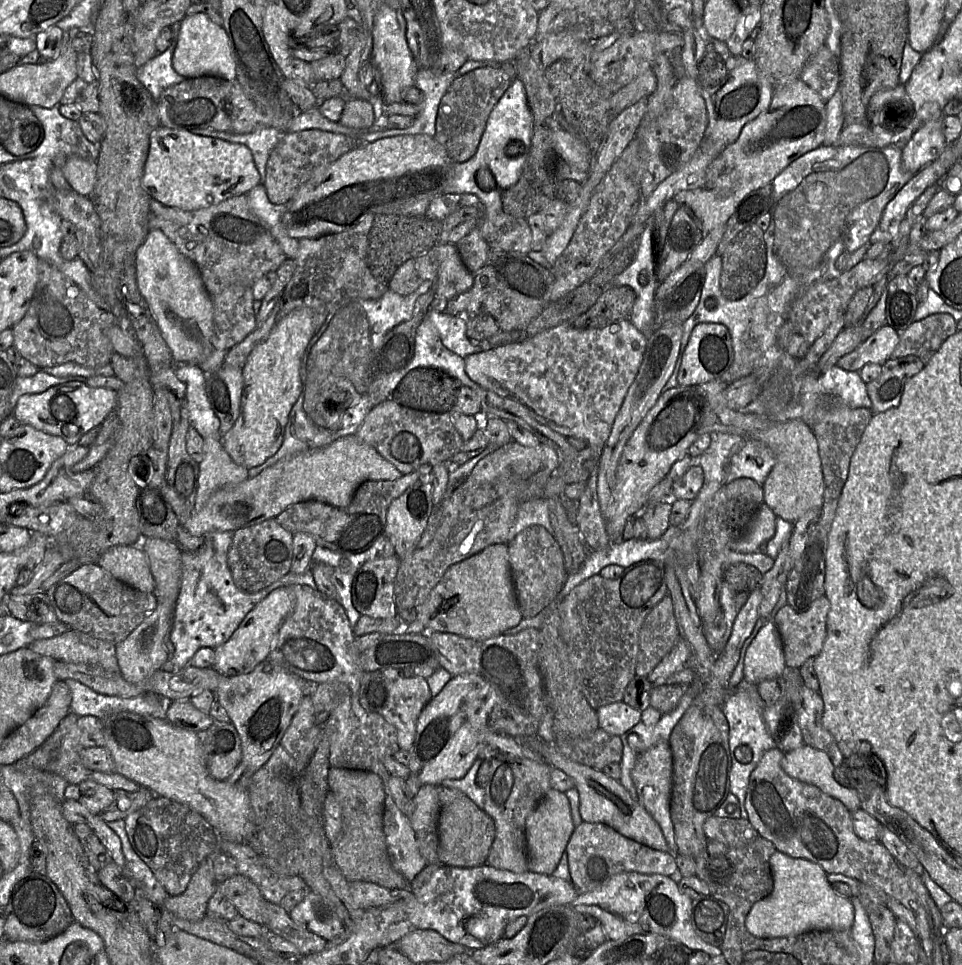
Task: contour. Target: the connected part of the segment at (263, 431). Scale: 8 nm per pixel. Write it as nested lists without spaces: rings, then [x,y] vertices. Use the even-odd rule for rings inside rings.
[[[309,306],[293,310],[274,326],[269,336],[258,344],[247,358],[242,369],[244,388],[239,416],[233,427],[221,436],[222,445],[232,460],[238,465],[247,469],[261,465],[281,447],[290,411],[302,390],[300,378],[302,357],[309,342],[323,325],[326,316],[327,312],[321,314]]]

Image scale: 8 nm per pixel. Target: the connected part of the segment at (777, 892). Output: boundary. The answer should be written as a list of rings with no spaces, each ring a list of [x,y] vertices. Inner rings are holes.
[[[776,850],[770,857],[770,867],[773,890],[752,906],[745,920],[745,926],[752,935],[779,938],[810,931],[851,930],[854,923],[853,903],[833,890],[827,873],[819,865]]]

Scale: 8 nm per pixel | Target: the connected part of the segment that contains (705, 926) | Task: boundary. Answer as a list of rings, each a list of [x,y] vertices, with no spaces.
[[[711,895],[692,900],[691,923],[705,942],[721,947],[729,914],[728,906]]]

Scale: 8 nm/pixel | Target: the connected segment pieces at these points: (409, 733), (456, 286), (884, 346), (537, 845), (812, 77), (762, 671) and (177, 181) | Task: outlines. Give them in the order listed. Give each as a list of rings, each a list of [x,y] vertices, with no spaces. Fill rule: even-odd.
[[[381,671],[364,672],[360,681],[359,700],[363,708],[381,715],[397,732],[399,747],[408,751],[414,742],[416,723],[432,695],[425,678],[419,676],[386,679]]]
[[[452,243],[441,247],[435,296],[452,300],[471,289],[473,283],[474,275],[464,265],[457,247]]]
[[[886,324],[855,350],[841,357],[837,366],[858,372],[867,364],[881,365],[890,359],[899,340],[899,333]]]
[[[550,789],[526,819],[525,837],[528,871],[551,875],[565,852],[574,829],[571,809],[565,792]]]
[[[824,45],[806,63],[801,75],[806,85],[827,102],[839,87],[840,67],[838,58]]]
[[[767,620],[746,649],[744,656],[743,680],[759,684],[766,679],[780,678],[786,669],[782,639],[775,621]]]
[[[161,125],[150,135],[141,183],[151,199],[164,206],[186,211],[210,207],[247,194],[259,182],[260,174],[252,152],[243,144]]]

